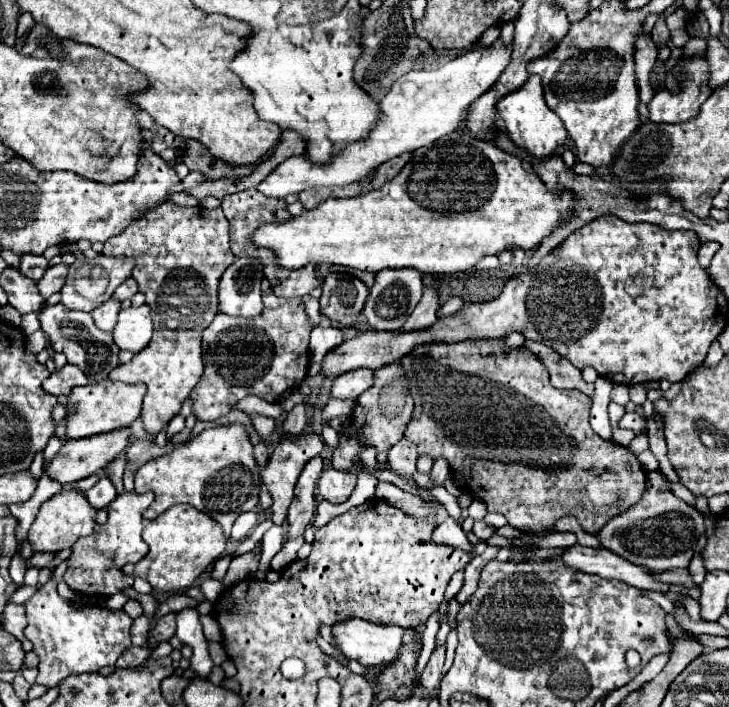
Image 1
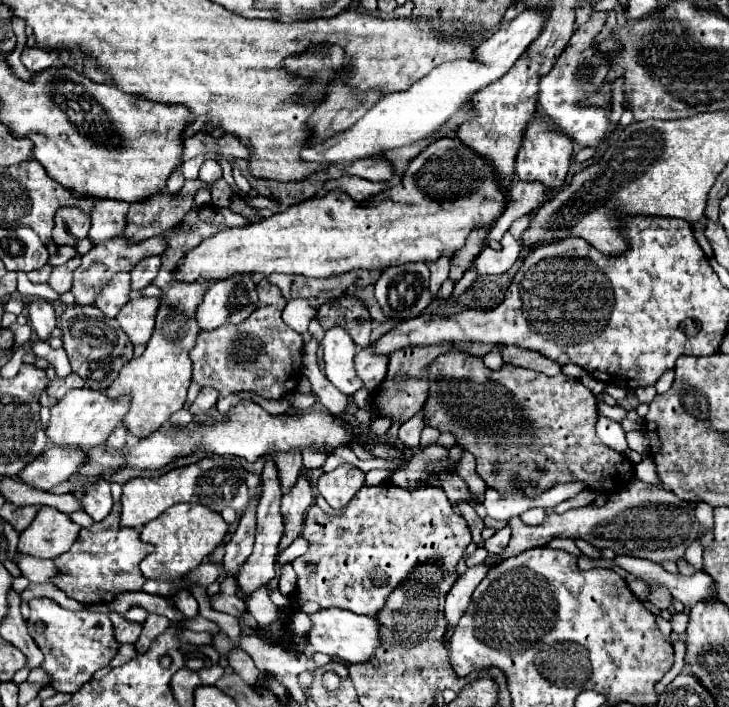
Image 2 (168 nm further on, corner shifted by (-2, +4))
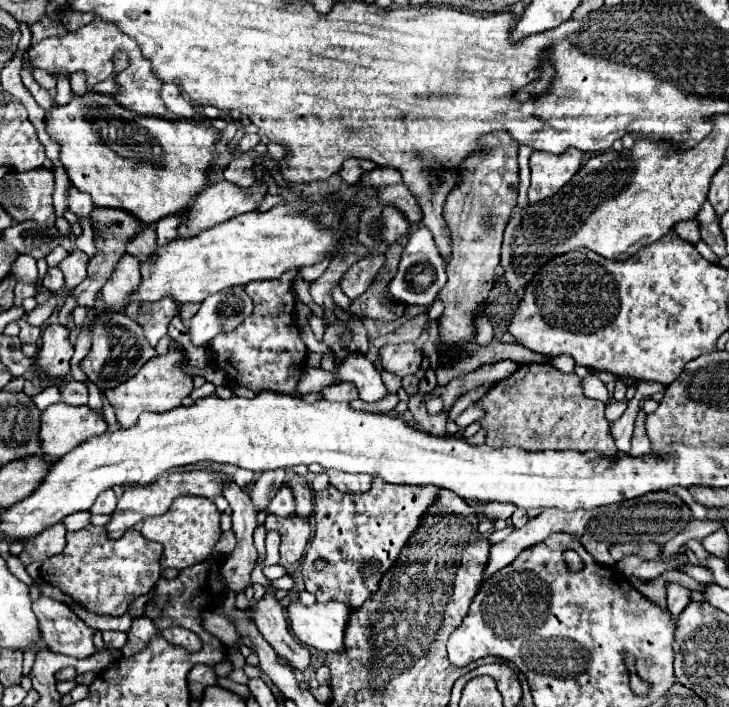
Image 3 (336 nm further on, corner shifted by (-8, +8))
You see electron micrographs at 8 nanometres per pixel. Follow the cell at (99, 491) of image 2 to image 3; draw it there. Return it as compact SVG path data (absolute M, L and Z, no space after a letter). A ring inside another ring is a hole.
M107 489L105 493L101 493L97 497L97 501L93 503L93 509L89 509L89 513L105 513L105 515L111 515L117 507L117 497L113 493L113 489Z

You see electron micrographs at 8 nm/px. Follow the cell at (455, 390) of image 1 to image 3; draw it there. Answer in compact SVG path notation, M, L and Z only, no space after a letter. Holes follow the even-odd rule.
M525 363L509 379L499 381L481 401L487 415L481 427L487 429L491 447L517 445L529 451L539 449L595 449L601 455L617 451L605 419L605 403L587 399L581 389L581 379L575 373L561 373L549 363Z

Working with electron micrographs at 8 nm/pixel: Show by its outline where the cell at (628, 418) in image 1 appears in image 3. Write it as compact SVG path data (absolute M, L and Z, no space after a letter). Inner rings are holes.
M587 375L583 379L583 393L589 399L599 399L603 403L609 403L609 393L607 393L605 385L595 375Z

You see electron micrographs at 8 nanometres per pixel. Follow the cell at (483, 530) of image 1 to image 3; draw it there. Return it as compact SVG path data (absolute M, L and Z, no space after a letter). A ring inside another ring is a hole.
M647 493L645 497L637 497L633 501L623 501L621 505L607 505L597 509L577 509L573 513L565 513L561 509L545 509L543 515L529 519L529 523L523 529L513 529L513 533L503 539L501 543L491 545L489 565L485 567L485 577L491 577L505 565L509 565L523 549L545 541L551 533L575 533L587 553L593 555L593 559L599 565L613 565L613 559L609 555L609 547L615 543L627 543L627 541L657 541L667 543L673 533L679 533L691 519L691 509L675 495L675 493Z

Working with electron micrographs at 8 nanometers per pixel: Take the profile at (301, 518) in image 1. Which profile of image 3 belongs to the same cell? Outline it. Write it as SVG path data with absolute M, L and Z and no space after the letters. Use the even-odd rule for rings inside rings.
M291 517L291 519L281 519L279 533L281 533L281 549L279 549L281 561L279 561L279 565L283 565L287 575L293 577L303 561L305 547L313 537L313 527L309 521Z

